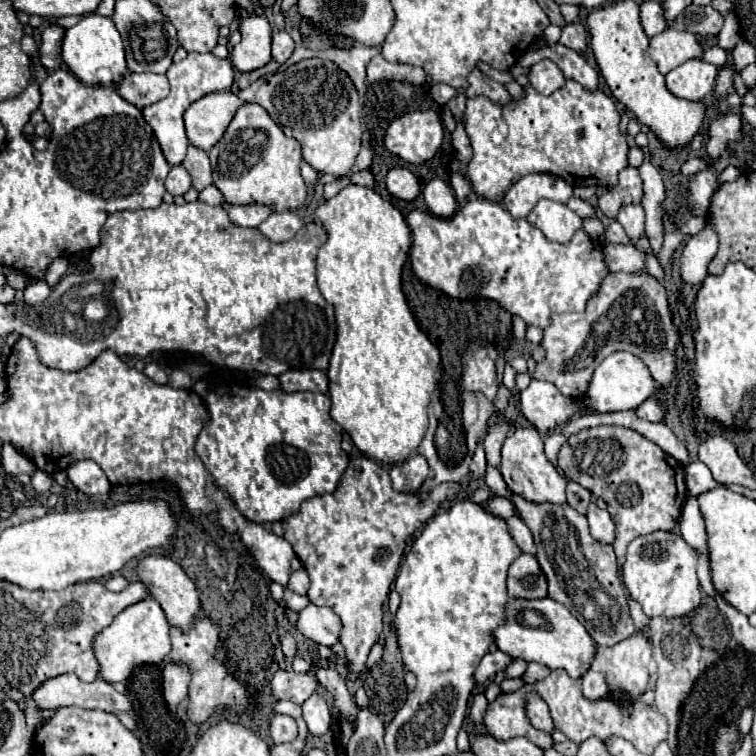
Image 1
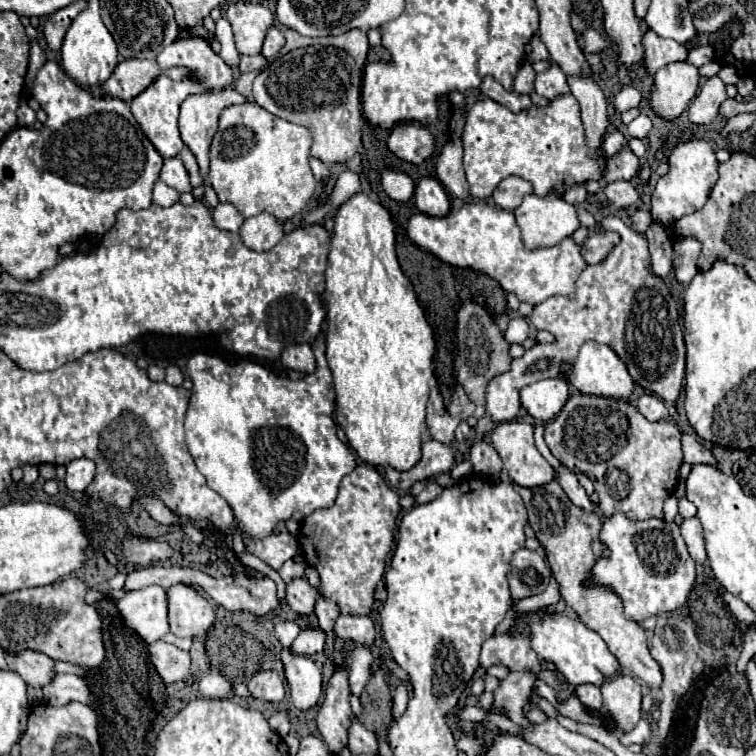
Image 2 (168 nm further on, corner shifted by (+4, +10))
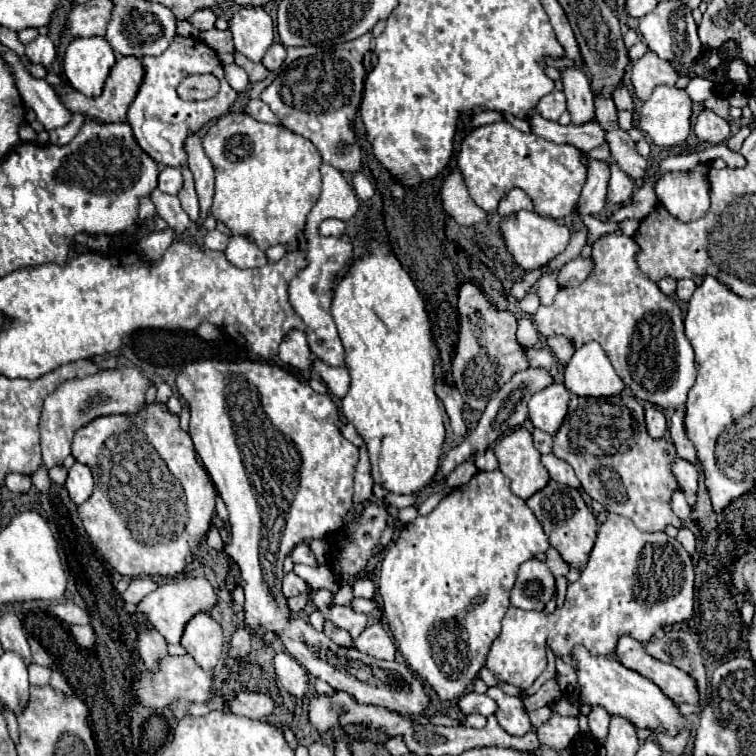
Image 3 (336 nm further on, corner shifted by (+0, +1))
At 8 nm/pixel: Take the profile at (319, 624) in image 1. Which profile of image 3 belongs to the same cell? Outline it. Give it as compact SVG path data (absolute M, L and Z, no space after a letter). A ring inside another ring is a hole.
M290 572L290 574L286 574L286 576L284 576L282 592L286 594L286 598L290 598L290 596L308 594L308 592L310 592L310 588L308 588L308 584L306 584L302 578L298 578L294 572Z

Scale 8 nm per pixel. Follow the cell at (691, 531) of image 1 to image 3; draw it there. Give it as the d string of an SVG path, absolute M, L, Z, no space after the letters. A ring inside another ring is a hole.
M676 490L676 492L674 492L670 506L672 506L674 514L676 514L676 516L678 516L682 522L686 522L686 520L690 518L690 512L692 512L692 508L688 506L688 502L686 502L686 498L684 498L682 490Z

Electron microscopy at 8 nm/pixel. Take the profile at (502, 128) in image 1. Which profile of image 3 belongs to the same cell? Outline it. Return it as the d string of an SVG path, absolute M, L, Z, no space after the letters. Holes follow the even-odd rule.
M504 120L472 130L462 142L458 166L472 200L486 212L494 212L508 190L522 188L540 216L566 218L576 210L580 190L586 182L586 166L576 146L554 144L532 132L520 132Z

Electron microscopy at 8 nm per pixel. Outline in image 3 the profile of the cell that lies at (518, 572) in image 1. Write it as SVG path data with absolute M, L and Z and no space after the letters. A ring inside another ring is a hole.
M536 558L520 566L516 584L510 594L510 604L522 610L542 610L554 592L554 576L548 566Z

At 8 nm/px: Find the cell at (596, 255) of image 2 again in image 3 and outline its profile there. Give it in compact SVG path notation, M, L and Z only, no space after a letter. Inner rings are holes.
M574 258L572 262L564 264L562 270L560 270L560 276L558 276L558 282L560 286L578 286L580 282L584 282L588 276L590 276L590 270L594 268L594 260L592 258Z

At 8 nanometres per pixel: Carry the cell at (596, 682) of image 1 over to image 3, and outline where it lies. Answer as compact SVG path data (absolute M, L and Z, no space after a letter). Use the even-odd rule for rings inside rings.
M592 706L590 714L588 714L588 724L590 724L590 732L594 738L598 738L598 740L606 738L608 722L610 722L610 714L606 714L606 710L602 710L602 706Z

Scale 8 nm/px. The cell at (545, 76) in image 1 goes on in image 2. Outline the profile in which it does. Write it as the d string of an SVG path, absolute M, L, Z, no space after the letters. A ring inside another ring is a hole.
M552 65L548 71L536 75L536 93L548 101L570 93L566 75L562 73L562 69L558 69L558 65Z

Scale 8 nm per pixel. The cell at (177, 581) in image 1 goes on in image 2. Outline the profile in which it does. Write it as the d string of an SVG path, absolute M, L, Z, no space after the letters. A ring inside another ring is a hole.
M188 585L168 589L168 621L176 637L206 637L216 615L210 601Z

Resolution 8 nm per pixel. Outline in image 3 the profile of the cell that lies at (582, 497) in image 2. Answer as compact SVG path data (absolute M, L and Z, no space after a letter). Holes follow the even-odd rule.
M546 454L546 456L542 456L542 464L546 466L546 470L548 470L552 480L556 480L556 482L560 482L564 486L576 488L576 490L582 488L578 478L576 478L576 474L574 474L574 470L572 470L572 466L568 462L556 458L554 454Z

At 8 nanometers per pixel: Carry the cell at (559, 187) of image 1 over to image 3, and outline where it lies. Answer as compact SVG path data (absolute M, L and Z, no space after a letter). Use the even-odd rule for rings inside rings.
M514 188L514 190L510 190L510 192L500 200L500 204L498 204L498 214L500 214L502 218L506 218L506 216L510 216L510 214L514 214L514 212L518 212L518 210L532 210L532 202L530 202L530 198L526 196L524 190Z

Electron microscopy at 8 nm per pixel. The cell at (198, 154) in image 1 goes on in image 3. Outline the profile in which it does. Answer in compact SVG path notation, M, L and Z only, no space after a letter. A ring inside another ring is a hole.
M188 166L182 168L182 176L184 176L184 186L178 192L178 198L180 198L182 206L184 206L184 210L188 212L190 220L196 222L198 214L200 214L200 206L198 206L198 194L194 190L194 178L192 178L192 172L190 172Z

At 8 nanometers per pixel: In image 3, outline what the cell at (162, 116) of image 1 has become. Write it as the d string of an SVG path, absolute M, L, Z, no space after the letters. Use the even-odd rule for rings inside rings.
M176 36L174 42L166 48L166 52L162 56L158 56L158 58L144 56L142 64L146 68L146 76L144 76L144 82L142 82L134 102L128 108L128 122L134 130L136 142L154 162L158 162L162 166L184 168L186 166L186 154L182 150L184 138L190 132L200 130L212 118L226 114L230 110L230 106L236 102L238 94L226 82L224 70L222 70L222 64L220 64L216 52L210 46L206 46L200 38ZM206 72L214 74L220 80L220 84L222 84L220 92L210 100L202 100L202 106L200 106L200 102L180 100L176 94L176 86L180 84L184 74L206 74ZM166 88L170 88L170 90L166 90ZM156 120L158 120L158 130L156 130Z

